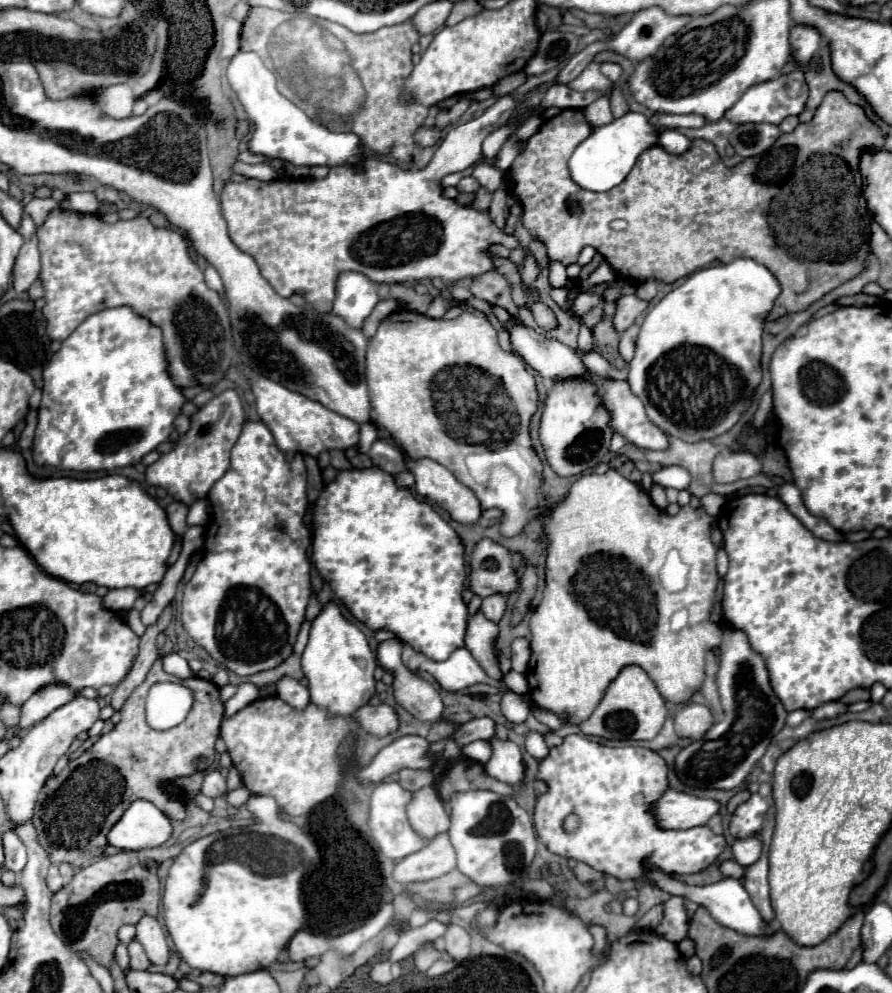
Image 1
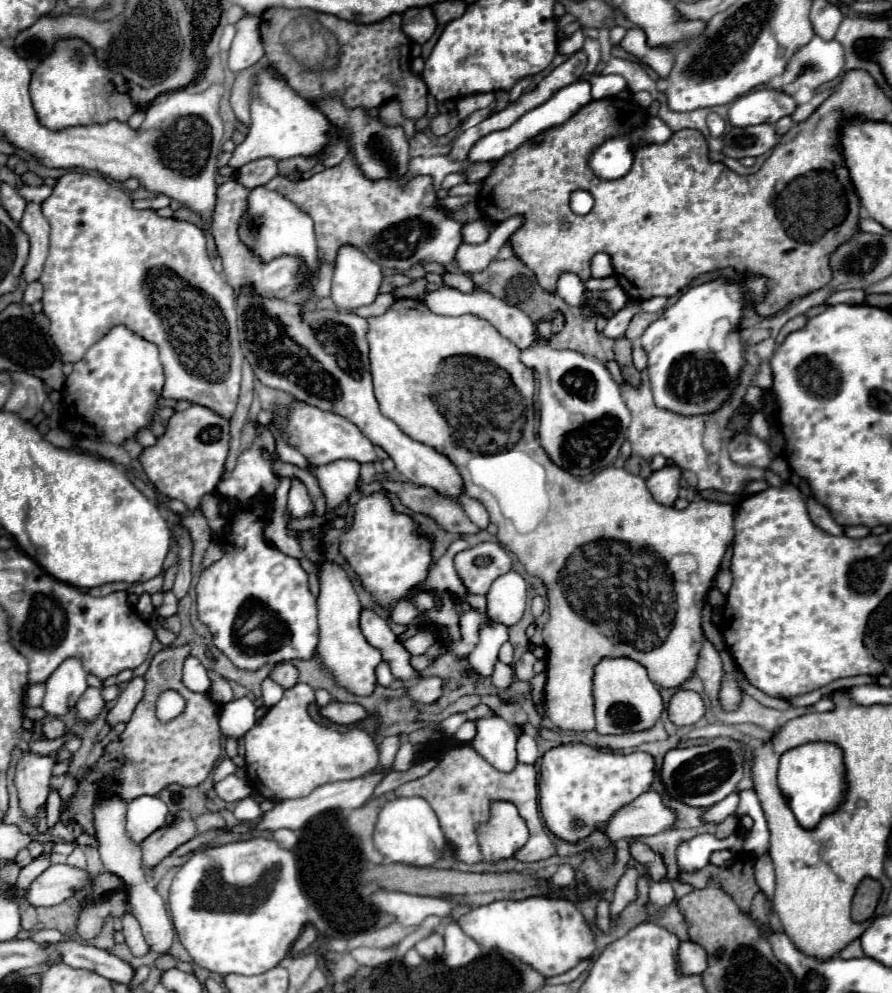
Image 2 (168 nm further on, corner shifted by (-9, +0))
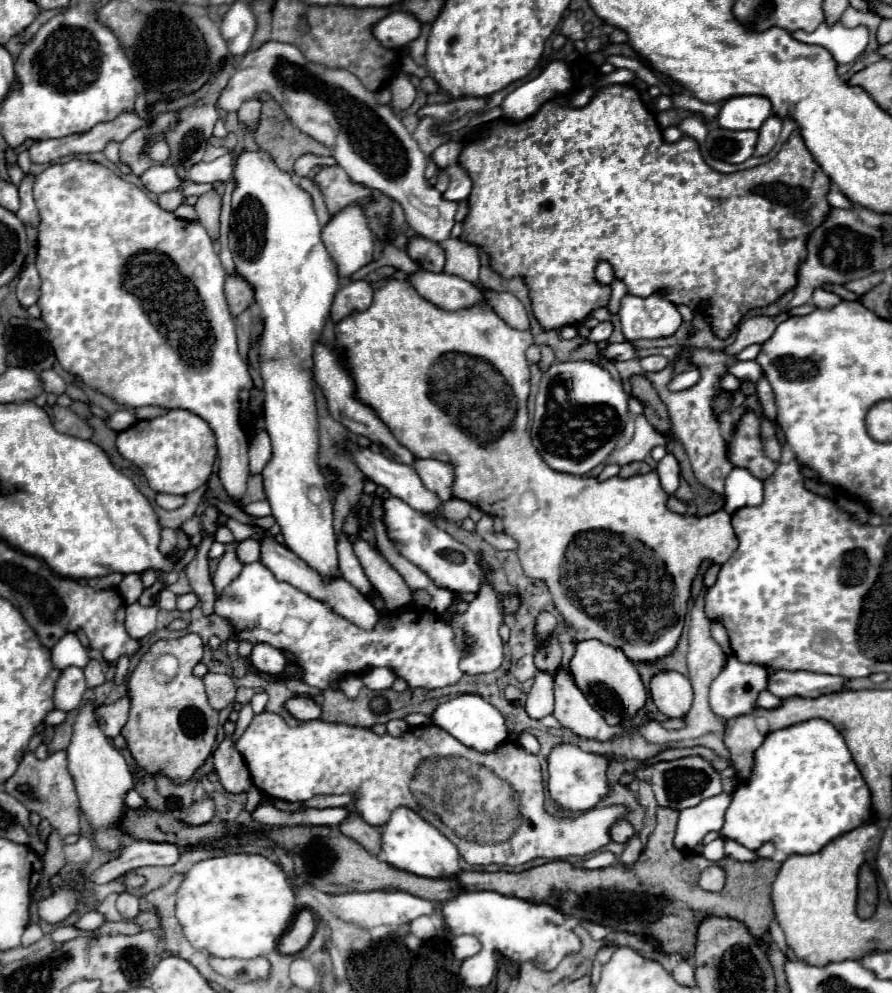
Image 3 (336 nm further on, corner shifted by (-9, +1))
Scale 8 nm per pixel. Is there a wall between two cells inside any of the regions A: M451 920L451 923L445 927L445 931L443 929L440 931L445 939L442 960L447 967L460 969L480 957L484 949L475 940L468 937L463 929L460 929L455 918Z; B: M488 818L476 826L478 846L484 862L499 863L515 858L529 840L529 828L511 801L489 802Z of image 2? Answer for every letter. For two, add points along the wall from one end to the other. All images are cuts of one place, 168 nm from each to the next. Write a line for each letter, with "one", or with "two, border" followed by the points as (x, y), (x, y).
A: one
B: one

